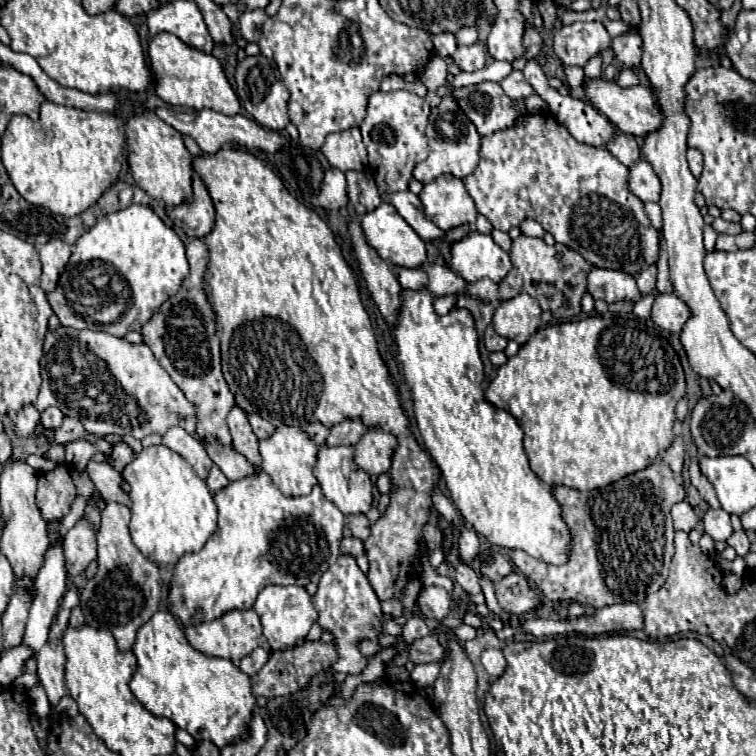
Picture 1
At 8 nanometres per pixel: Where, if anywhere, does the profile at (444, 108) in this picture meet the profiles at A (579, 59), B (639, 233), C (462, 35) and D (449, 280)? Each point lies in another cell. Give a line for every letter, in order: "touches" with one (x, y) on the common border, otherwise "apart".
A: apart
B: touches (478, 160)
C: apart
D: apart

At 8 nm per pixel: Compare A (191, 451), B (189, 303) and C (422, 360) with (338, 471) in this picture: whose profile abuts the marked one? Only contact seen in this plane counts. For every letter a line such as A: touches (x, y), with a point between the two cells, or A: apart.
A: apart
B: apart
C: apart

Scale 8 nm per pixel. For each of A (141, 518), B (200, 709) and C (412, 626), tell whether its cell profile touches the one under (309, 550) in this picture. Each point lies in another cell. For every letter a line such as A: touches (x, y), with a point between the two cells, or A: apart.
A: touches (208, 537)
B: touches (173, 615)
C: apart

